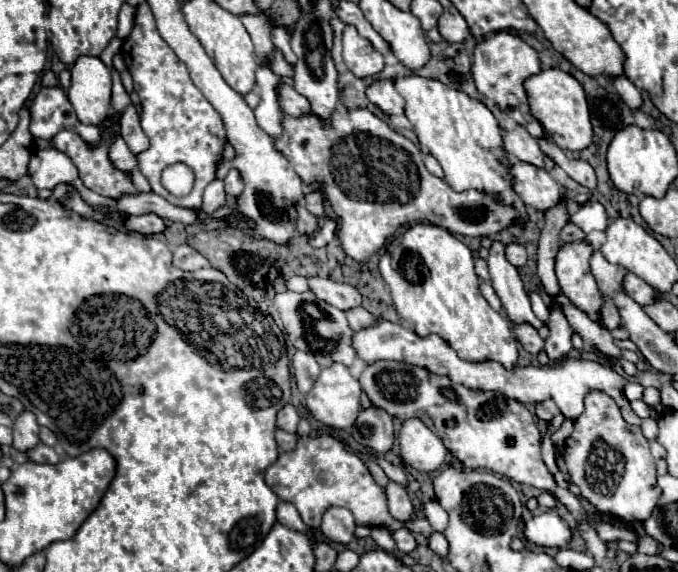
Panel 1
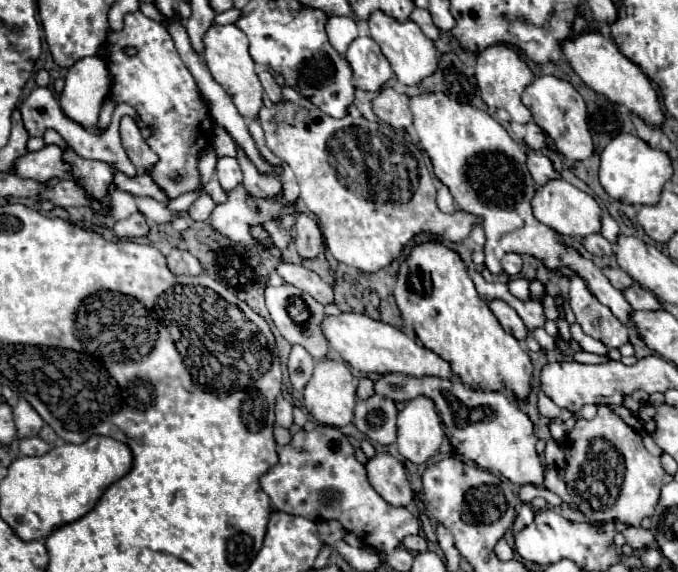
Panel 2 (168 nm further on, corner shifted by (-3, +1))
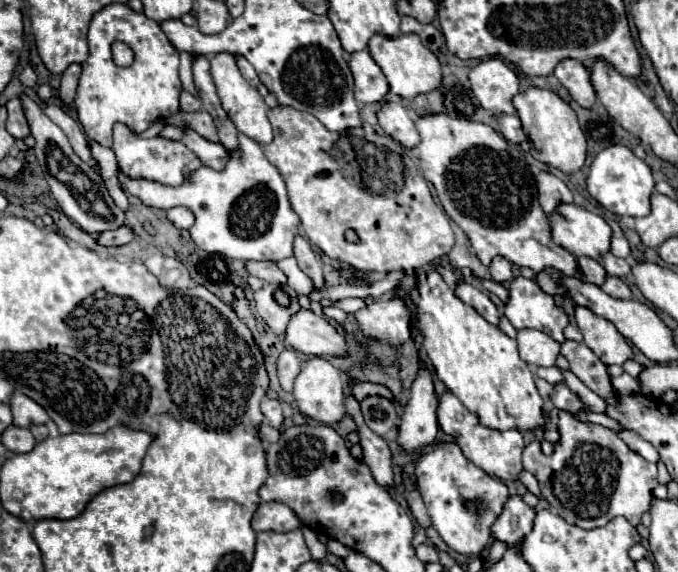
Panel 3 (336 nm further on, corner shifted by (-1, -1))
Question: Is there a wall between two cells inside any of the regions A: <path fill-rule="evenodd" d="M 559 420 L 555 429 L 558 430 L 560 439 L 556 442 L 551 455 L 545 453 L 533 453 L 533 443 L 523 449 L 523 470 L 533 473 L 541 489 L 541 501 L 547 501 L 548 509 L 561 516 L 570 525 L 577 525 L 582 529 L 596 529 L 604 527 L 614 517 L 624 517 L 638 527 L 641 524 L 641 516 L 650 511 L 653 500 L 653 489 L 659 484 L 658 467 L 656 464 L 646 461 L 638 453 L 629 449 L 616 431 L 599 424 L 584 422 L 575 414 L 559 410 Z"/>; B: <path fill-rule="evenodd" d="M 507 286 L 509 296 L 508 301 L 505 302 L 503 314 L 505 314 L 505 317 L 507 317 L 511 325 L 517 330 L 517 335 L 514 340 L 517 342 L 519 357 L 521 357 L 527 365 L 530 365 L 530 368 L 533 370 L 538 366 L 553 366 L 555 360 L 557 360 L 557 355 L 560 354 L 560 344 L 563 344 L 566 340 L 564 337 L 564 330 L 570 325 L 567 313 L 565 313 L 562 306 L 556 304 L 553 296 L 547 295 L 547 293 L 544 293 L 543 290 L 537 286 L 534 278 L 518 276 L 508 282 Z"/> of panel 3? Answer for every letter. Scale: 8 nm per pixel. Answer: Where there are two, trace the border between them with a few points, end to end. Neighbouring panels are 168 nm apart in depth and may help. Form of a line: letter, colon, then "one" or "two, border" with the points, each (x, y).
A: one
B: two, border (517, 331), (523, 328), (541, 330), (560, 343)

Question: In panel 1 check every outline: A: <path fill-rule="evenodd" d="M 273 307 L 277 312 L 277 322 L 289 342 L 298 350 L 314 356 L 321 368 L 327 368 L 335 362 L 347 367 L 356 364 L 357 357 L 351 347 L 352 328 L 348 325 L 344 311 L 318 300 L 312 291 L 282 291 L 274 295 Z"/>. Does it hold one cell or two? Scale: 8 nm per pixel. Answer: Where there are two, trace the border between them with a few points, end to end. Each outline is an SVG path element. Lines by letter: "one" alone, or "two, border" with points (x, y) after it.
A: one

